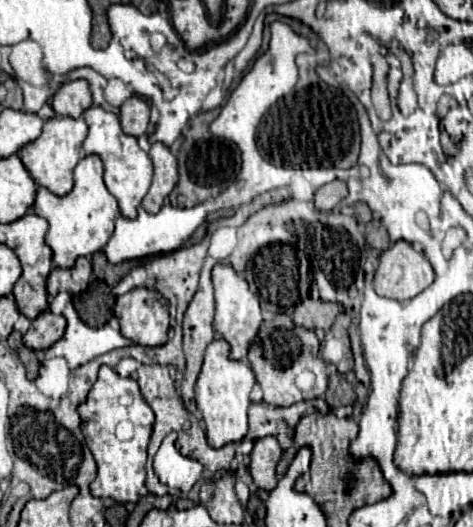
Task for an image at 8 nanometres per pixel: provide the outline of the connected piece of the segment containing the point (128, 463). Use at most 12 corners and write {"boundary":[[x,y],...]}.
{"boundary":[[102,365],[78,405],[90,493],[136,503],[154,413]]}

